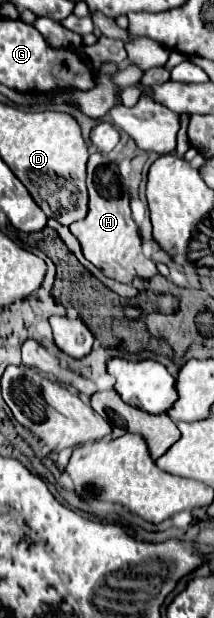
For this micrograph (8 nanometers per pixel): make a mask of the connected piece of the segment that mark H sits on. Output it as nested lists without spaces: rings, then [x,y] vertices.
[[[93,152],[89,158],[87,190],[89,190],[89,212],[85,220],[69,226],[71,234],[81,244],[83,256],[93,266],[97,266],[107,278],[113,278],[121,284],[131,284],[135,276],[145,280],[155,276],[157,274],[155,262],[145,258],[141,252],[141,240],[129,210],[129,192],[117,178],[117,166],[101,152]]]

